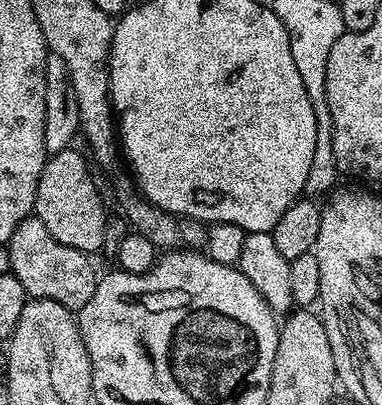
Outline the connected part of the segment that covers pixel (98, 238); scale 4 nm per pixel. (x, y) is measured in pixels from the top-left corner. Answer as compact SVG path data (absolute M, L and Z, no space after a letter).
M68 147L63 152L53 153L47 159L44 170L40 174L40 182L36 186L36 202L33 215L48 226L48 234L56 238L56 242L64 242L64 246L72 246L87 254L94 254L106 243L104 230L108 209L102 205L102 196L98 193L98 184L80 153Z

